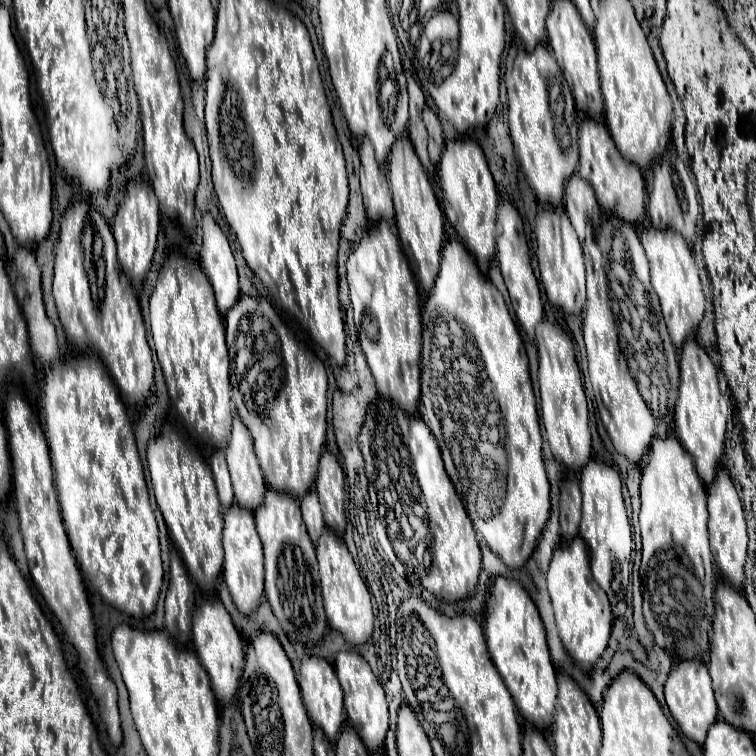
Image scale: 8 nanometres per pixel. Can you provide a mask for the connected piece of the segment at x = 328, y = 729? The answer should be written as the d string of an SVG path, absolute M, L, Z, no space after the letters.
M304 656L302 658L302 666L300 666L300 672L298 672L298 684L300 684L300 690L302 690L302 698L304 698L304 706L308 710L308 716L310 720L314 722L314 726L322 728L324 734L332 740L336 740L338 732L340 732L340 726L344 722L344 700L342 700L342 688L340 688L340 682L336 680L336 672L334 668L324 660L324 658L318 658L318 656Z

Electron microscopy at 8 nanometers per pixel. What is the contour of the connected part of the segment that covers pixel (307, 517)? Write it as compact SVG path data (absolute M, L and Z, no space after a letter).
M314 490L306 492L306 494L302 496L300 506L302 506L304 522L306 522L306 526L308 526L308 534L310 534L310 538L312 538L314 544L316 544L316 540L320 538L320 532L322 532L322 528L324 528L324 518L322 518L318 494L316 494Z

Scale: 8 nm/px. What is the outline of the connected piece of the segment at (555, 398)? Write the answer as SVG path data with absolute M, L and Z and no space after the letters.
M544 322L536 328L536 346L540 360L538 384L540 384L542 424L546 428L552 454L564 466L580 470L590 460L592 440L588 430L588 404L584 396L582 374L574 354L574 344L556 322Z

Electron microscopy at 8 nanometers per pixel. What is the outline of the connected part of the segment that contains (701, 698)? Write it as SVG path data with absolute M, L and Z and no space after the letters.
M684 660L684 662L674 664L670 670L670 676L664 684L664 692L666 692L666 704L668 704L674 720L678 722L680 730L690 740L704 744L704 736L708 732L708 726L714 724L716 716L718 716L718 704L714 698L712 678L710 678L706 664L702 664L700 660Z

